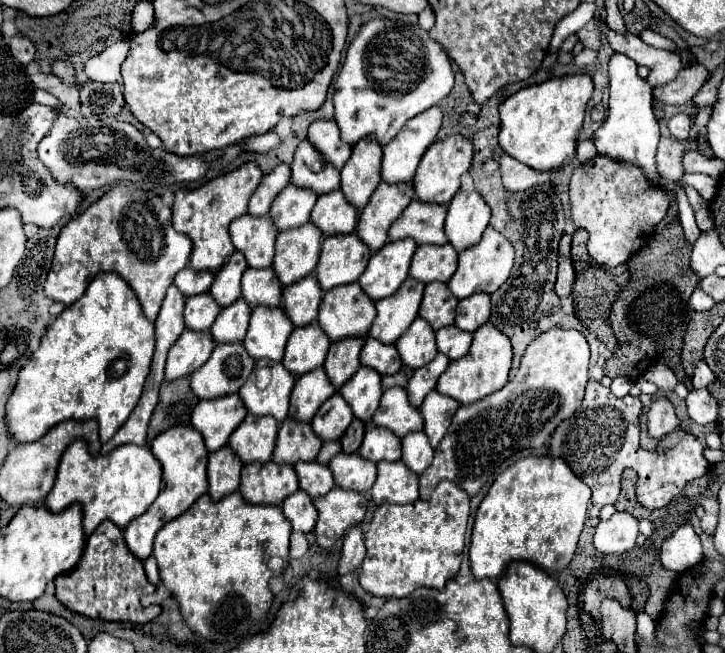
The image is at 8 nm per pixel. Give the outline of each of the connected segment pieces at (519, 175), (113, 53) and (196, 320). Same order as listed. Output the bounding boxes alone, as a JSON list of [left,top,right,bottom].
[[499,155,549,193],[85,41,129,83],[183,293,221,331]]

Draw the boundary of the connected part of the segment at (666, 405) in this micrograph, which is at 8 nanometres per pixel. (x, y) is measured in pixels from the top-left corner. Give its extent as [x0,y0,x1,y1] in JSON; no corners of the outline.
[651,397,681,439]

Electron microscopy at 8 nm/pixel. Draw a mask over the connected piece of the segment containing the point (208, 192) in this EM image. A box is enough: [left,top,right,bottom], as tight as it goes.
[173,163,261,273]

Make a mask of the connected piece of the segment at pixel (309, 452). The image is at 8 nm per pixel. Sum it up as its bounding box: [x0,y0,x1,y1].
[273,419,323,465]

